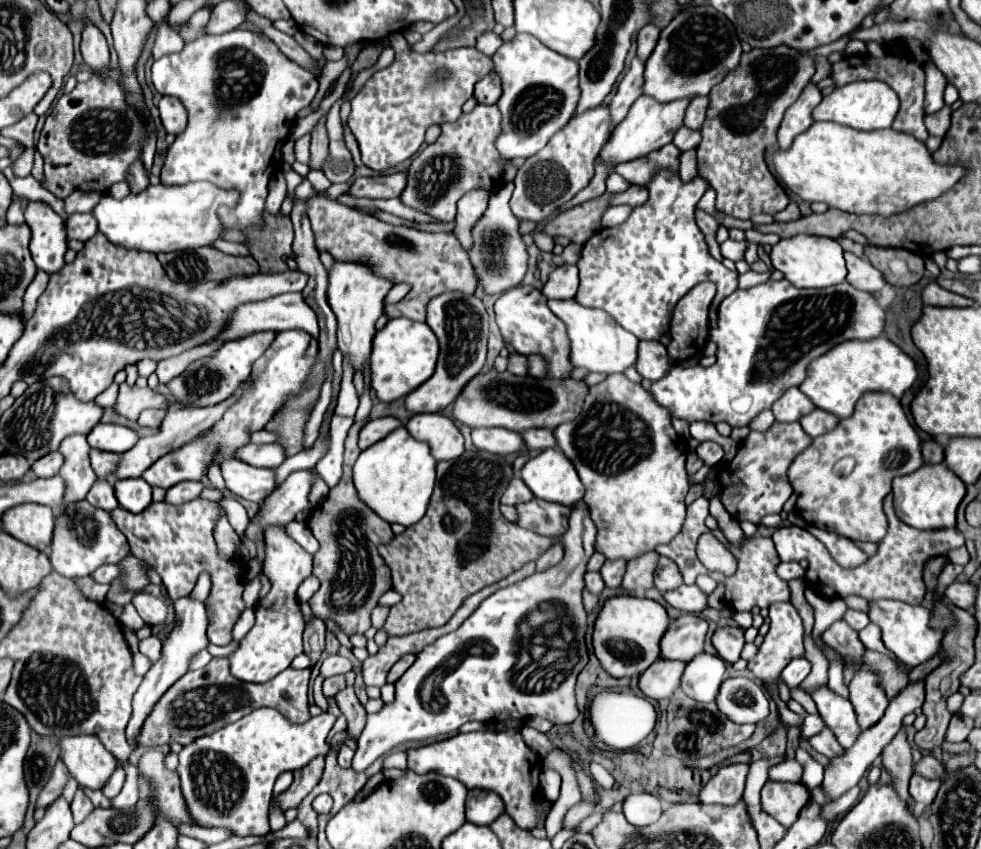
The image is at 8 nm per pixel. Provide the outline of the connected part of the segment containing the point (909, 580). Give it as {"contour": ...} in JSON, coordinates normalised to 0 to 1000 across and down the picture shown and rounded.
{"contour":[[[905,582],[901,587],[901,603],[905,605],[905,627],[895,638],[895,648],[891,655],[887,655],[881,664],[873,669],[858,669],[848,660],[846,650],[840,645],[836,636],[832,636],[824,624],[813,620],[793,620],[787,629],[791,650],[797,662],[811,662],[811,660],[824,660],[822,671],[822,690],[828,693],[832,700],[840,704],[864,704],[864,702],[879,702],[885,709],[889,707],[917,707],[926,711],[938,711],[944,700],[944,688],[940,681],[942,667],[946,660],[954,655],[964,655],[968,648],[979,645],[983,641],[983,631],[977,624],[952,624],[952,627],[936,627],[934,622],[928,622],[919,617],[909,598],[909,584]]]}

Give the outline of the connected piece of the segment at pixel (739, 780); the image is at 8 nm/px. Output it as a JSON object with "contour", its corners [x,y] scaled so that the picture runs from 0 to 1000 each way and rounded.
{"contour":[[[744,900],[732,907],[732,912],[716,928],[716,947],[736,947],[746,949],[756,942],[758,923],[762,914],[762,900]]]}

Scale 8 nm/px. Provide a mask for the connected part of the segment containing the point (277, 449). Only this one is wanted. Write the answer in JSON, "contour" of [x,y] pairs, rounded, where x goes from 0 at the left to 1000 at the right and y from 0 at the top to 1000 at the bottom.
{"contour":[[[251,523],[241,532],[241,539],[257,549],[283,551],[292,542],[292,532],[285,523]]]}

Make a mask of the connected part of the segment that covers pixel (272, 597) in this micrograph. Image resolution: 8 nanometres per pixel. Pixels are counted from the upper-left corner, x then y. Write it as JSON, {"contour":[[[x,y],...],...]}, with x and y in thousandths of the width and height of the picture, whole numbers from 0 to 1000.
{"contour":[[[285,620],[271,624],[271,678],[275,681],[275,697],[267,702],[261,711],[261,735],[245,754],[243,763],[232,773],[234,792],[249,803],[273,803],[296,780],[310,768],[308,744],[310,728],[302,704],[302,695],[312,678],[318,676],[318,655],[308,648]]]}

